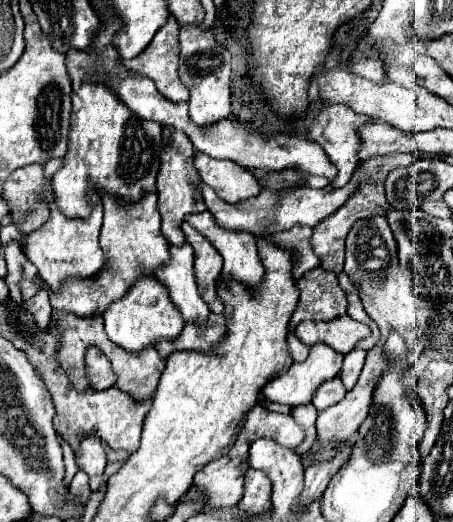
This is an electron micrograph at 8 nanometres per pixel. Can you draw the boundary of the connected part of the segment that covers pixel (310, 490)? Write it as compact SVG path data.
M346 443L330 461L322 461L322 463L314 463L304 471L304 491L300 493L300 505L310 505L312 501L320 499L328 481L332 479L332 475L344 465L348 463L348 459L352 457L352 443Z

